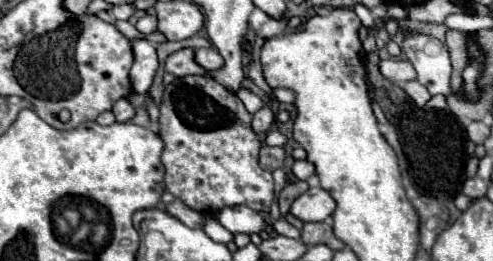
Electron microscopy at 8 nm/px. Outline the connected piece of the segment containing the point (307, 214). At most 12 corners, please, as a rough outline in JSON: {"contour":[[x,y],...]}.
{"contour":[[309,187],[291,205],[291,215],[325,221],[335,211],[333,197]]}

